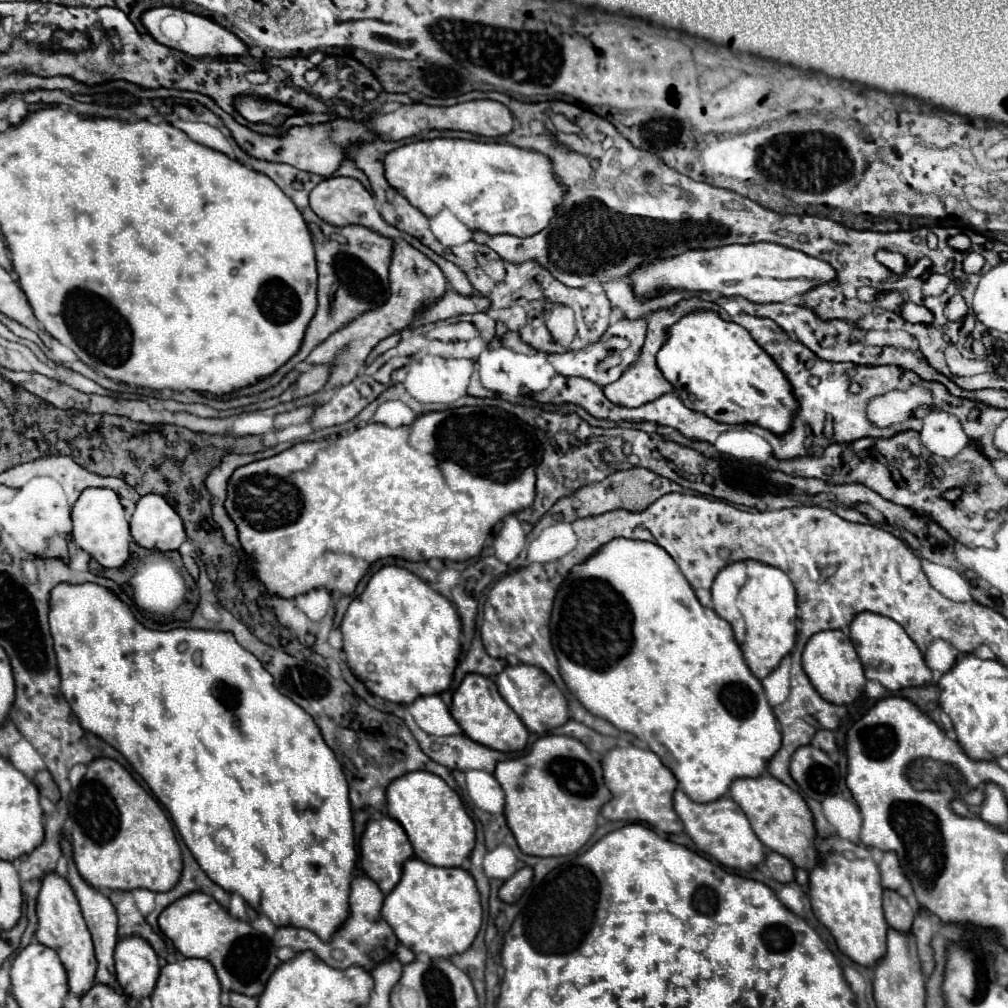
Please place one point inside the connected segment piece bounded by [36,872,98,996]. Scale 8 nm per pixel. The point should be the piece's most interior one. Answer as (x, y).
(60, 924)

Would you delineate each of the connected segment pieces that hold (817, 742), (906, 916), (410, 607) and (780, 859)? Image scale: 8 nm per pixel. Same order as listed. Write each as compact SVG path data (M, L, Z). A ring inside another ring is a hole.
M818 730L812 738L812 746L824 750L824 752L834 752L836 750L836 740L832 730Z
M888 888L884 890L884 916L886 916L888 926L900 932L910 932L912 922L914 922L914 910L910 908L908 900Z
M398 566L380 568L370 578L366 590L350 602L344 620L340 624L340 630L344 634L344 654L348 666L352 674L358 680L362 680L372 694L386 698L390 702L410 704L418 696L440 694L450 688L452 674L460 656L460 634L462 634L460 616L446 596L436 592L426 580L418 578L410 570ZM370 664L374 666L372 672L368 672Z
M768 850L764 864L770 870L770 874L772 874L774 880L778 880L782 884L788 884L788 882L794 880L794 866L792 866L792 862L786 856Z

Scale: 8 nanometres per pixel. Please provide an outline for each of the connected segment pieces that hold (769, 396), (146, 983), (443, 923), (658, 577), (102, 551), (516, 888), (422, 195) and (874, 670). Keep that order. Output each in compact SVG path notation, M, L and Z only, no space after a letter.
M696 310L682 316L676 324L668 328L668 338L656 354L658 368L668 382L672 382L680 400L696 412L706 414L708 418L722 424L742 424L754 422L762 428L768 428L774 434L784 434L790 430L792 416L798 410L798 402L794 400L792 388L782 374L782 370L774 364L774 360L754 342L750 332L736 322L726 322L714 310Z
M142 936L120 938L114 962L116 978L124 994L130 998L144 998L152 994L160 974L160 962L148 940L142 940Z
M412 856L404 864L398 886L386 894L382 906L384 920L394 928L398 940L414 954L428 954L430 958L460 954L474 942L482 924L480 894L472 874L460 866L438 868Z
M614 538L610 544L604 544L594 552L594 556L586 558L582 564L576 564L566 580L562 582L556 598L554 598L554 610L550 618L550 632L552 632L552 646L560 664L560 674L570 688L570 692L580 700L580 704L594 712L594 716L600 716L608 722L612 722L618 730L634 734L638 740L646 742L652 752L656 752L666 764L666 768L672 770L672 774L678 780L678 788L686 792L694 802L712 802L718 800L722 794L728 792L728 786L736 778L756 778L766 772L766 764L778 752L780 748L780 730L776 724L776 718L772 714L772 708L762 692L760 680L750 672L746 666L740 646L734 640L730 624L720 618L712 608L706 608L698 602L692 586L682 576L678 564L674 558L658 544L646 542L646 540L630 540L630 538Z
M86 488L72 508L72 540L96 558L104 568L120 568L130 556L130 526L118 494L110 488Z
M524 866L520 868L510 880L506 880L498 892L498 898L506 904L514 904L516 900L520 900L520 896L524 894L524 890L530 886L532 882L532 868L530 866Z
M434 138L412 142L396 148L394 152L384 156L386 180L392 188L396 188L414 208L418 208L424 216L432 218L442 208L450 208L458 220L470 228L472 232L484 234L512 234L520 238L528 238L544 230L554 218L558 204L562 204L568 188L554 174L552 160L538 152L518 148L506 142L480 142L480 140L460 140L460 138Z
M874 612L856 614L850 624L850 640L858 652L858 658L864 664L864 672L868 680L878 680L892 692L908 686L930 684L932 672L926 666L922 652L906 634L906 630L892 618Z

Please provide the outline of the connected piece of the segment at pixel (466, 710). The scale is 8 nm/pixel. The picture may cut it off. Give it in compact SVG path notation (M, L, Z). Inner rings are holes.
M468 674L452 696L452 716L468 738L488 748L494 748L500 752L518 752L526 746L528 730L524 728L518 714L500 696L494 678L488 678L482 674Z

